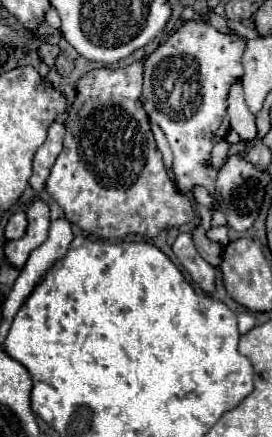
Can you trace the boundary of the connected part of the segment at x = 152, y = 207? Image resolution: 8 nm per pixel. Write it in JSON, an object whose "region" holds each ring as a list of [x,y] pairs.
{"region":[[[145,57],[123,69],[93,69],[79,79],[79,93],[65,121],[65,145],[51,169],[45,187],[71,223],[79,225],[87,233],[107,239],[123,239],[129,233],[155,237],[163,229],[191,223],[197,215],[191,199],[175,189],[163,165],[161,153],[155,147],[155,139],[149,129],[149,117],[141,101],[143,61]]]}

